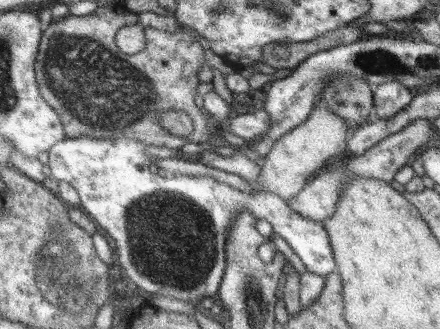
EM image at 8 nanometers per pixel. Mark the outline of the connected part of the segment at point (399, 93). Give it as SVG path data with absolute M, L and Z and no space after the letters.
M399 80L382 82L374 93L373 117L378 120L397 115L399 111L409 106L414 96L415 91L406 88Z

